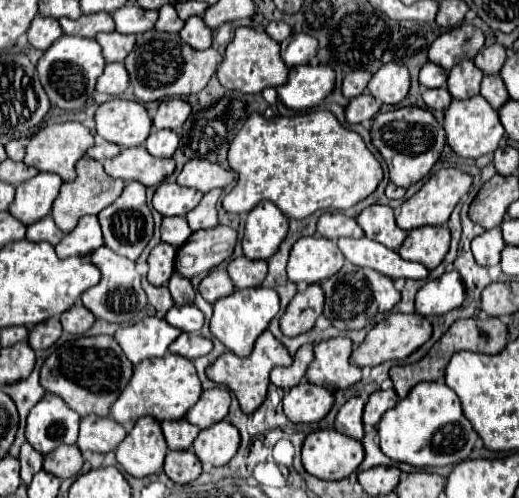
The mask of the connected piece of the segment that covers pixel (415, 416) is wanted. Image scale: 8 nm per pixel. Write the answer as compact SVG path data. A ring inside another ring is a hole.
M419 382L407 398L387 410L379 422L379 446L385 456L417 468L459 464L469 458L477 432L461 410L459 396L443 382Z

